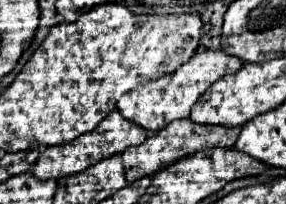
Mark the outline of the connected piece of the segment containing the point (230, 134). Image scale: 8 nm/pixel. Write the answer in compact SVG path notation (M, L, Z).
M178 119L174 123L168 123L166 127L162 127L162 131L156 131L142 145L128 147L122 153L126 181L130 183L130 181L136 181L136 179L140 179L144 175L154 175L162 167L166 167L166 165L170 165L170 163L186 157L186 155L202 151L202 149L234 147L238 135L240 135L240 127L210 127L210 125L198 125L192 119Z

